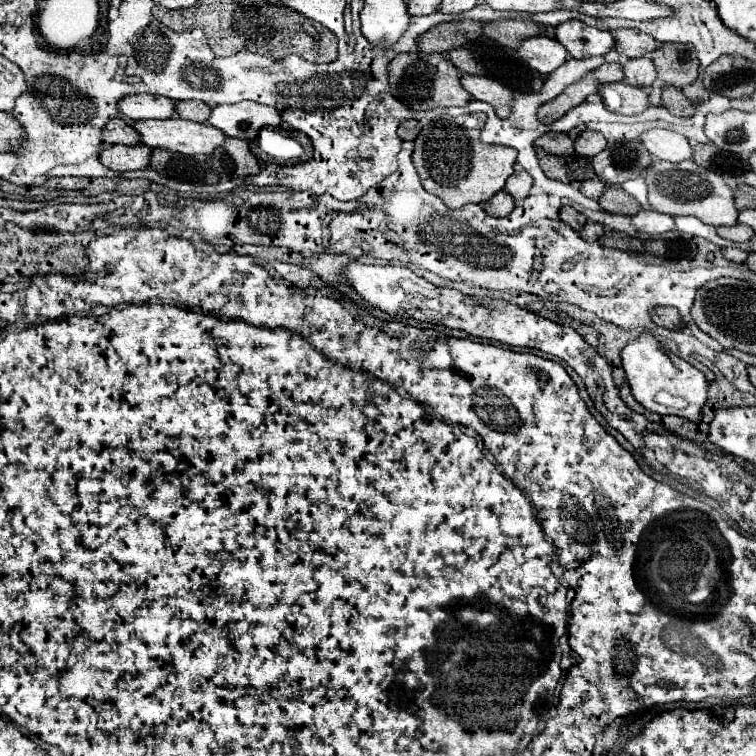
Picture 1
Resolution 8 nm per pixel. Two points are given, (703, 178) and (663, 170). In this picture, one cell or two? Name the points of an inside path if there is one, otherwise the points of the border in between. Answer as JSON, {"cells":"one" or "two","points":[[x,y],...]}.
{"cells":"one","points":[[683,174]]}

